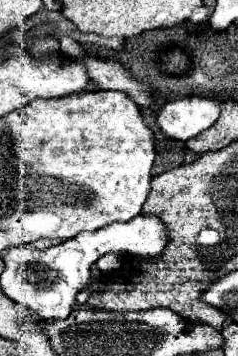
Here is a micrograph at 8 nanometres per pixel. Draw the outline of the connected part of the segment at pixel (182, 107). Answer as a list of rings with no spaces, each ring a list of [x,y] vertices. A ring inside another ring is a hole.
[[[186,96],[168,102],[158,114],[158,126],[174,140],[190,140],[210,128],[220,116],[220,100]]]

